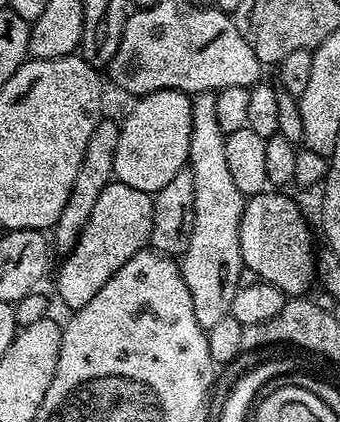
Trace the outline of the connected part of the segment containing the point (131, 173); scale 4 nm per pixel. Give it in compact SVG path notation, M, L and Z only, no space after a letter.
M157 90L140 96L136 100L131 114L122 118L119 126L119 138L117 139L117 151L115 152L115 176L114 180L125 183L129 187L137 187L137 191L145 191L149 194L157 194L177 171L181 171L188 164L189 139L193 131L193 107L191 97L181 90Z

